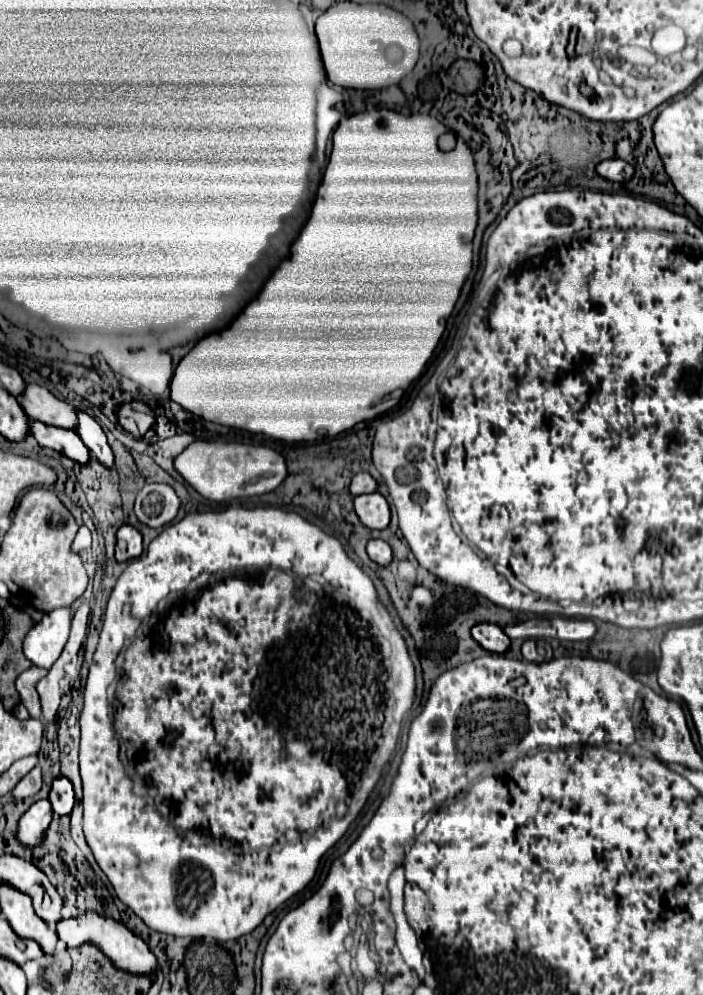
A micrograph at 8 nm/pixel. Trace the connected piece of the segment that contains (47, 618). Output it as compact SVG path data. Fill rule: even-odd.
M54 609L46 613L34 629L30 629L24 639L24 655L32 665L42 669L52 667L68 641L70 619L70 609Z

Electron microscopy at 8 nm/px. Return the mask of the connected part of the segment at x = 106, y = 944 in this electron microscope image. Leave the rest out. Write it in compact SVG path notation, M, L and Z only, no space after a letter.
M84 911L78 917L62 919L58 923L58 937L68 945L68 949L82 947L82 945L94 945L100 949L120 971L126 971L130 975L152 975L158 969L154 953L148 949L148 945L134 935L130 929L126 929L120 921L94 911Z

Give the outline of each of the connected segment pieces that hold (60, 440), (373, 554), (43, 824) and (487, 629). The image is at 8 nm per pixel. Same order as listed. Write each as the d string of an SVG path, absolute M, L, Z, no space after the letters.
M30 419L30 435L48 449L60 451L64 455L68 455L70 459L78 461L78 463L86 463L88 461L88 447L82 443L82 439L70 431L70 429L60 429L60 427L46 427L44 423L32 421Z
M370 539L366 545L366 551L368 551L368 557L378 565L388 565L392 561L392 549L382 539Z
M40 799L28 807L28 811L22 813L16 829L16 839L20 845L28 849L36 849L42 845L46 831L52 821L52 807L48 799Z
M478 623L472 627L472 637L490 653L506 653L510 647L510 639L504 629L496 623Z

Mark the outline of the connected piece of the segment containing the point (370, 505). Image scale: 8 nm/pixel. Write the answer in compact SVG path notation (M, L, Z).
M378 491L358 495L354 499L354 509L360 521L370 529L384 529L390 523L390 507Z

